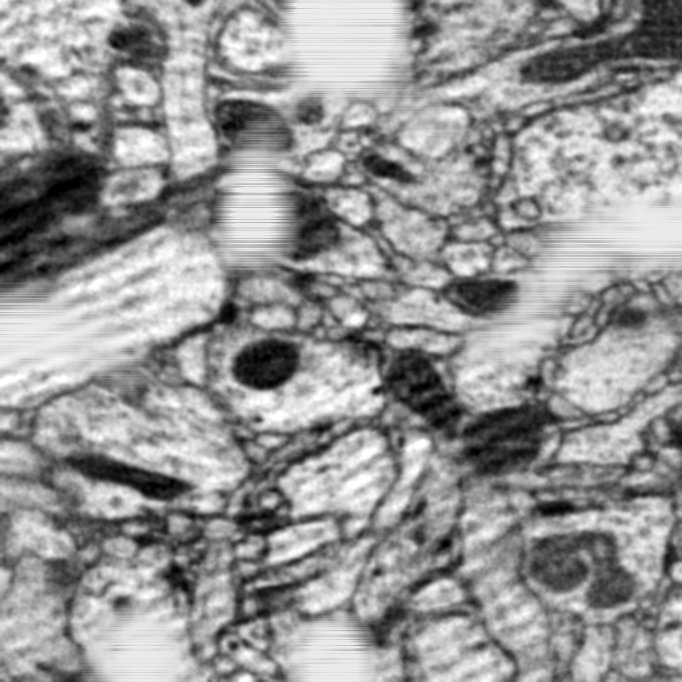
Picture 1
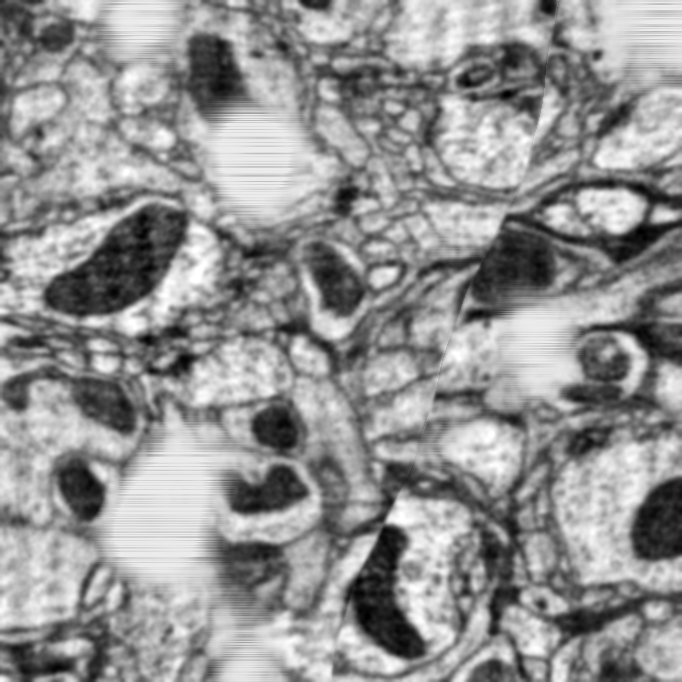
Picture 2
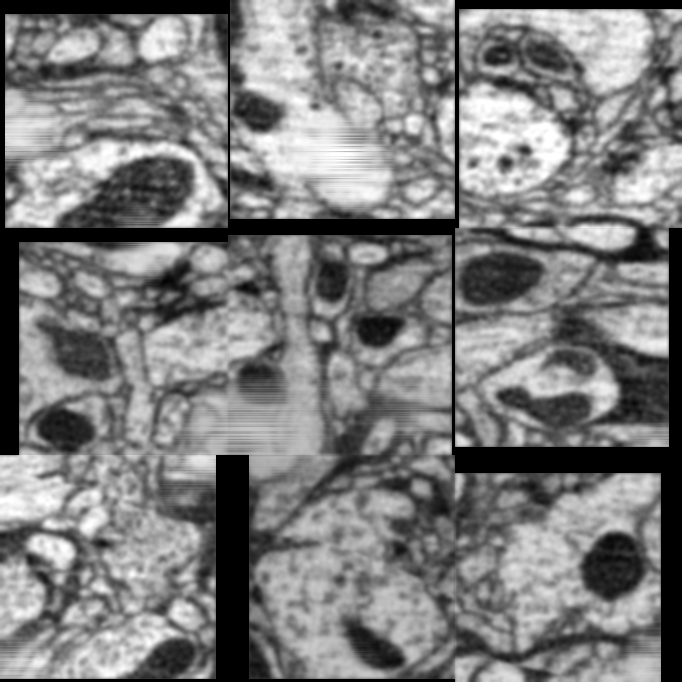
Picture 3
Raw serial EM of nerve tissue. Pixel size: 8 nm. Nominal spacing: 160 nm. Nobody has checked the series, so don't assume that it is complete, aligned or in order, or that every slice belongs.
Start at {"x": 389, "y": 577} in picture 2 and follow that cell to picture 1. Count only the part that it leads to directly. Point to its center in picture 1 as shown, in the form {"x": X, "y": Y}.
{"x": 348, "y": 473}

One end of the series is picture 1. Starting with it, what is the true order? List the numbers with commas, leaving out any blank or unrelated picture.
1, 2, 3

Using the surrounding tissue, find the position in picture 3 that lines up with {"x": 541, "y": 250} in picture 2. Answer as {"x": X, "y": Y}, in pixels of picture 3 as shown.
{"x": 518, "y": 263}

